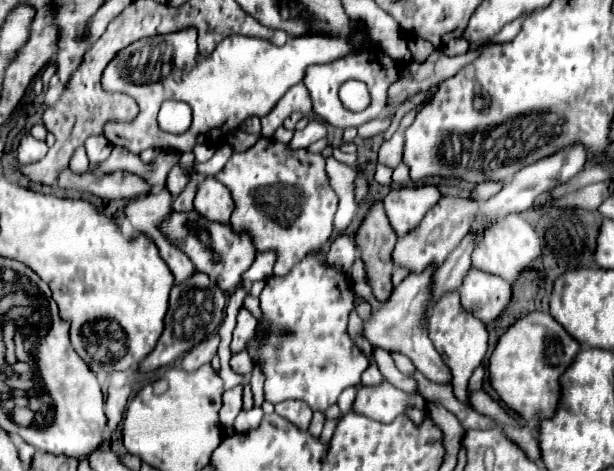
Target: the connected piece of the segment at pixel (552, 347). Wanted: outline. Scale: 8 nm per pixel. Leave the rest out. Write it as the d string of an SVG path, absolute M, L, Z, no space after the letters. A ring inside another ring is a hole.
M530 312L516 320L500 338L490 356L490 382L504 404L516 410L528 424L548 420L556 414L562 398L560 378L574 362L578 342L546 312Z

